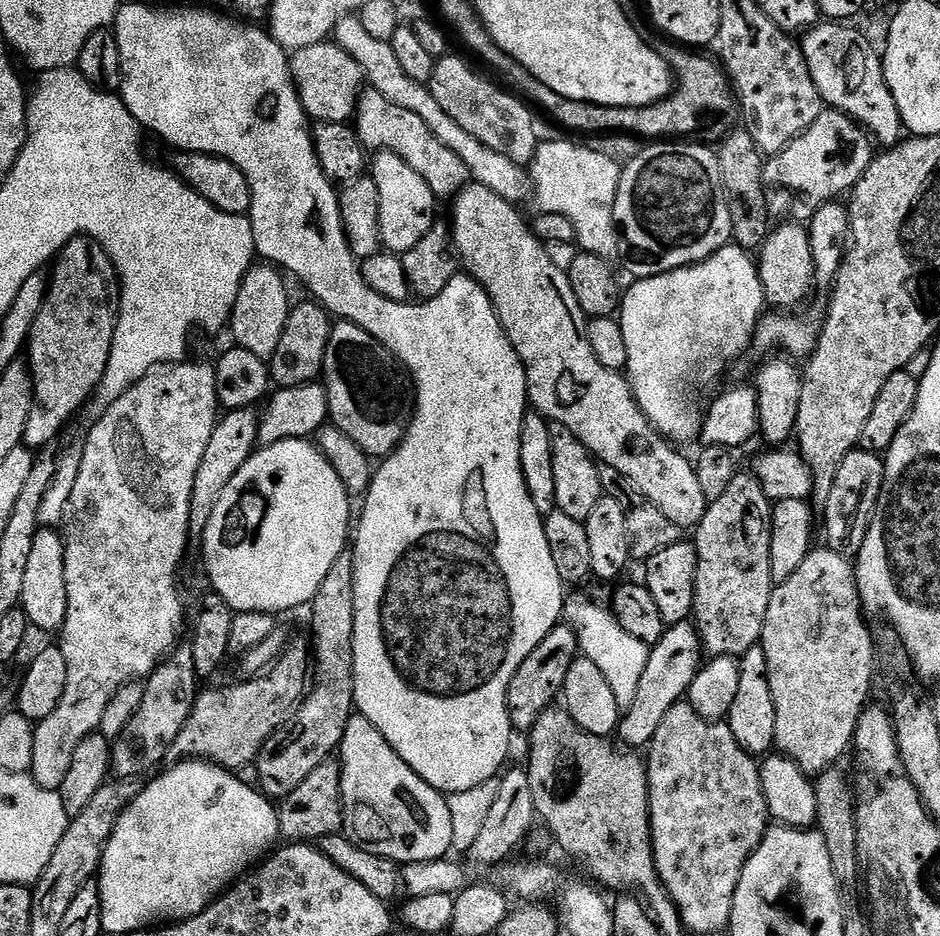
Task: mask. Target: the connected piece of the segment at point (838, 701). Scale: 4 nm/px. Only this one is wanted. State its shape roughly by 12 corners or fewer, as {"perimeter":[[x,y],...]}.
{"perimeter":[[827,546],[773,587],[776,748],[813,778],[853,747],[878,648]]}

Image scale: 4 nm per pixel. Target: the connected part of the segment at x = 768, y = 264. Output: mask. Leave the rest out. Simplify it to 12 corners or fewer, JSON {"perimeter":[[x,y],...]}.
{"perimeter":[[780,222],[758,250],[765,301],[796,310],[814,289],[807,227]]}

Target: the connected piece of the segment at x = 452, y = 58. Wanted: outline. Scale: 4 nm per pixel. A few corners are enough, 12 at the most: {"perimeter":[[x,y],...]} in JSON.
{"perimeter":[[439,57],[427,86],[478,142],[531,165],[536,120],[519,95]]}

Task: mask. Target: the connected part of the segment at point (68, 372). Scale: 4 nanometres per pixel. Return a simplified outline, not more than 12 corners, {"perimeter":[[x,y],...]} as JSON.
{"perimeter":[[102,246],[55,257],[26,363],[24,444],[44,450],[96,395],[122,289]]}

